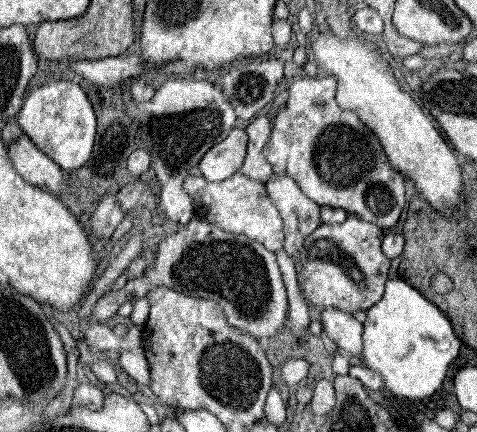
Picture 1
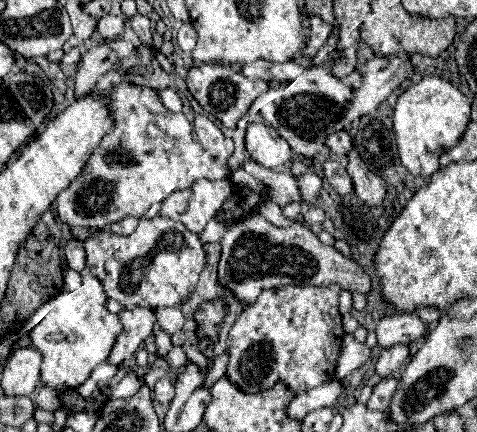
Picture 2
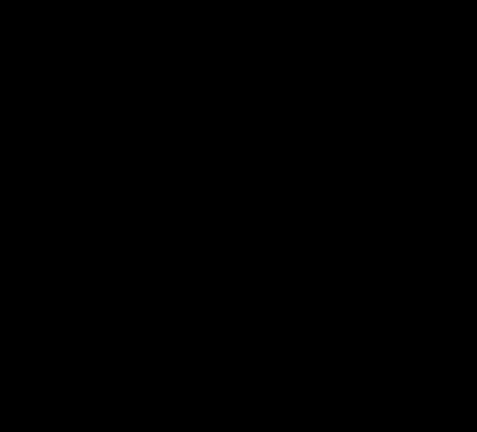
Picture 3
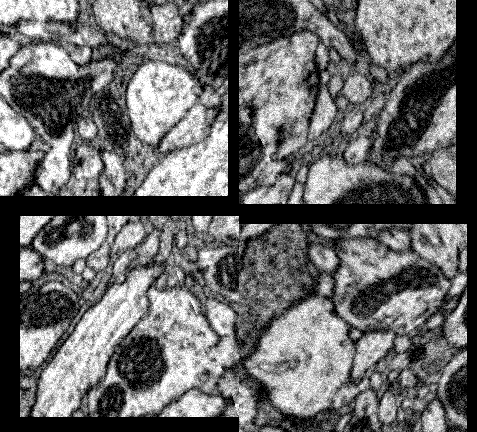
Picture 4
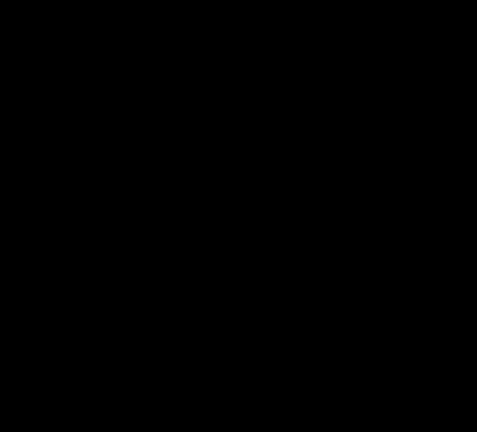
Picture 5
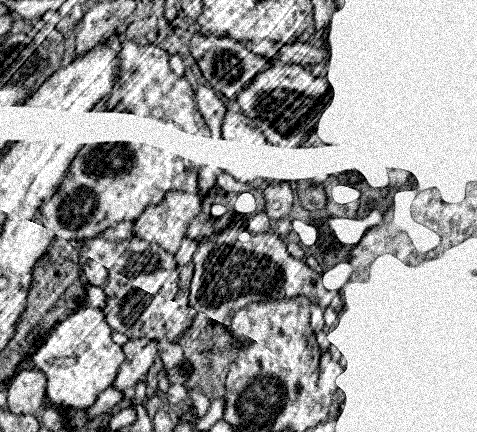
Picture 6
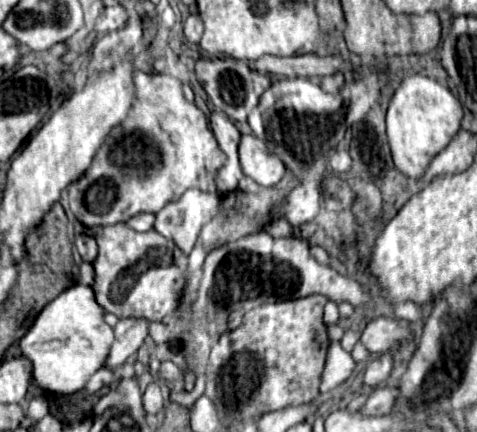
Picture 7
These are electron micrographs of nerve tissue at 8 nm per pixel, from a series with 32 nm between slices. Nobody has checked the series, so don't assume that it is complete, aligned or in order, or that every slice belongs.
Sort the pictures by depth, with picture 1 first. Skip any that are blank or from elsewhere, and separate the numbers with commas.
1, 4, 7, 6, 2

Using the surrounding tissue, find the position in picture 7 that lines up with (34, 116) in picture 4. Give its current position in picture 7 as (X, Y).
(285, 153)

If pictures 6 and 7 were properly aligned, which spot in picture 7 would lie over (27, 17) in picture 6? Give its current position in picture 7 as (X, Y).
(38, 49)

